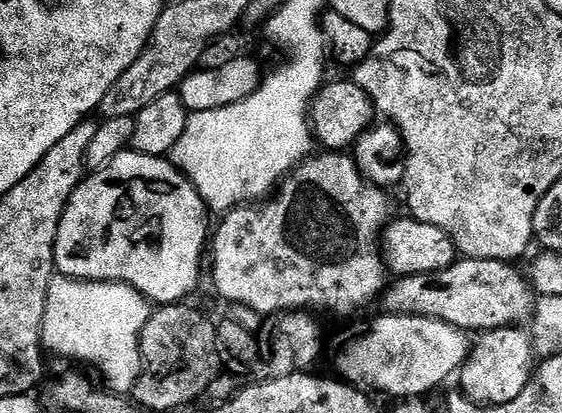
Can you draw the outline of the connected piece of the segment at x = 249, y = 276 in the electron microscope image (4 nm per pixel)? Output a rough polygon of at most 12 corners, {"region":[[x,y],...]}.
{"region":[[352,154],[224,212],[213,287],[263,317],[387,286],[390,192]]}

